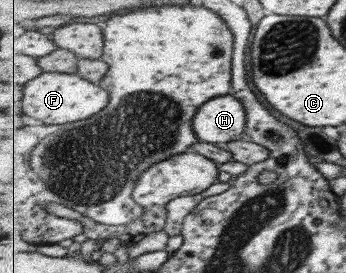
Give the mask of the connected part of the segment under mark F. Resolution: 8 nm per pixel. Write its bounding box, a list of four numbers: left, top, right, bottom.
[23,72,109,124]

